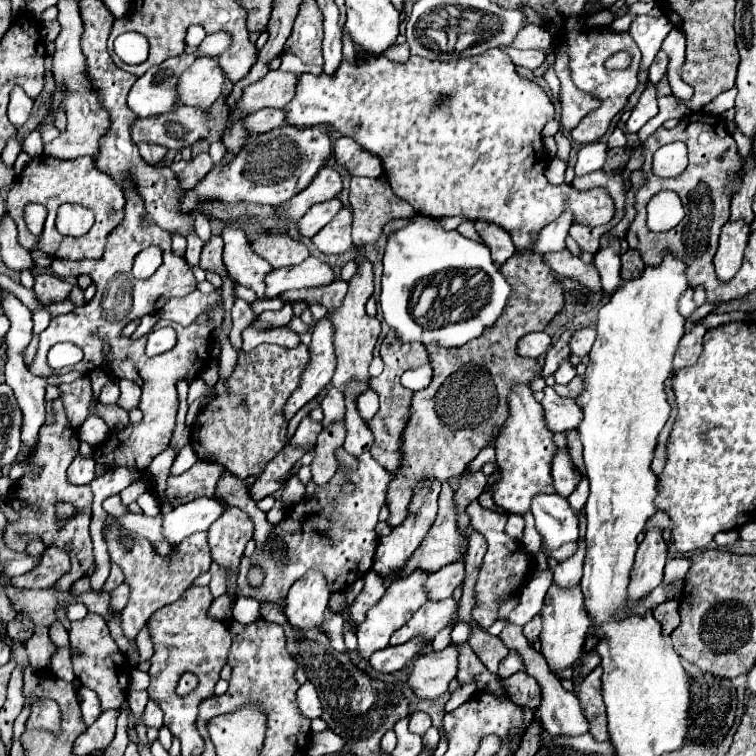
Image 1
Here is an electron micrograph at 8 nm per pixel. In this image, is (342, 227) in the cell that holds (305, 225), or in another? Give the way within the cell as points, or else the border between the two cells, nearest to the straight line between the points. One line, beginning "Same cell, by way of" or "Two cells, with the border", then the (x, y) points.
Two cells, with the border (312, 239), (324, 226), (326, 226), (326, 224), (329, 224), (338, 215), (338, 212), (342, 211), (343, 207)

